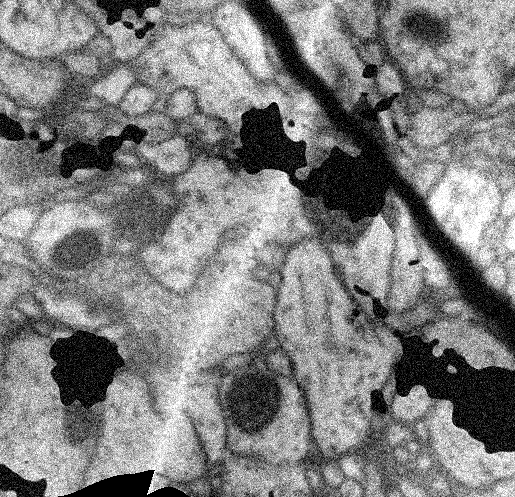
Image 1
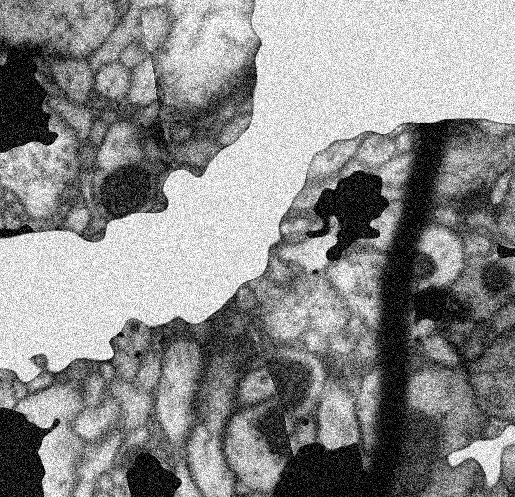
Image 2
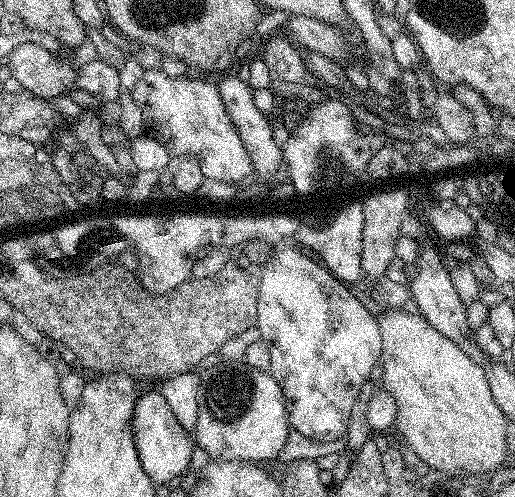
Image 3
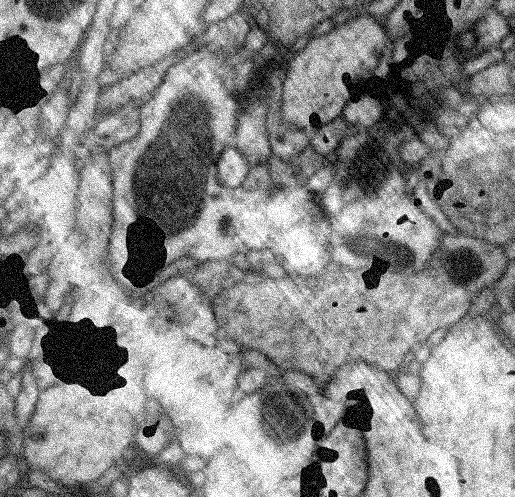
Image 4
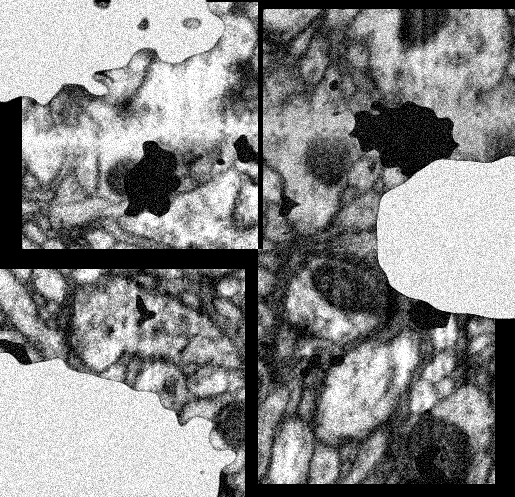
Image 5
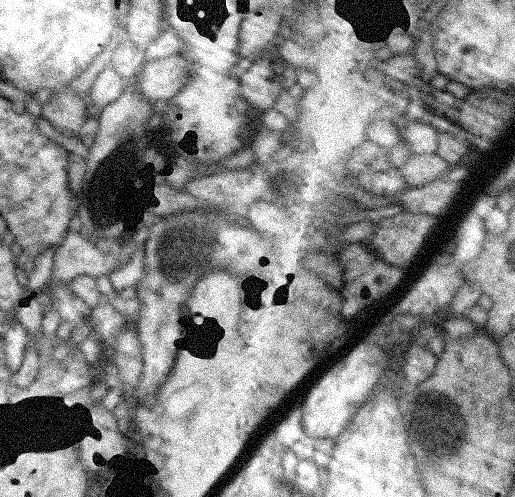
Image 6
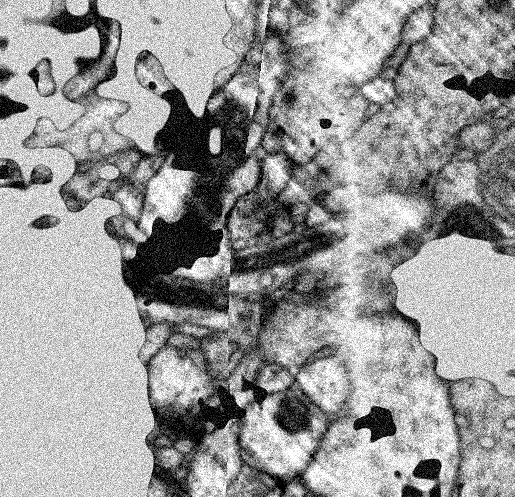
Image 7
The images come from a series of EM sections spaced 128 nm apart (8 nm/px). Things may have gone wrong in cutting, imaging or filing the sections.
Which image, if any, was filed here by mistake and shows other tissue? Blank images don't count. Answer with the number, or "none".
none

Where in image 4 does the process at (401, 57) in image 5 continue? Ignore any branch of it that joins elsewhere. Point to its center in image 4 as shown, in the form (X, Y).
(490, 30)

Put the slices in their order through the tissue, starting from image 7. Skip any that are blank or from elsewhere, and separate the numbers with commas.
7, 4, 3, 1, 6, 2, 5

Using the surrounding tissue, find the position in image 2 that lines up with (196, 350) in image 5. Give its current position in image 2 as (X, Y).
(230, 355)

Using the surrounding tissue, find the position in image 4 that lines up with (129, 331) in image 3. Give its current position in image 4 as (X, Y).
(346, 330)

